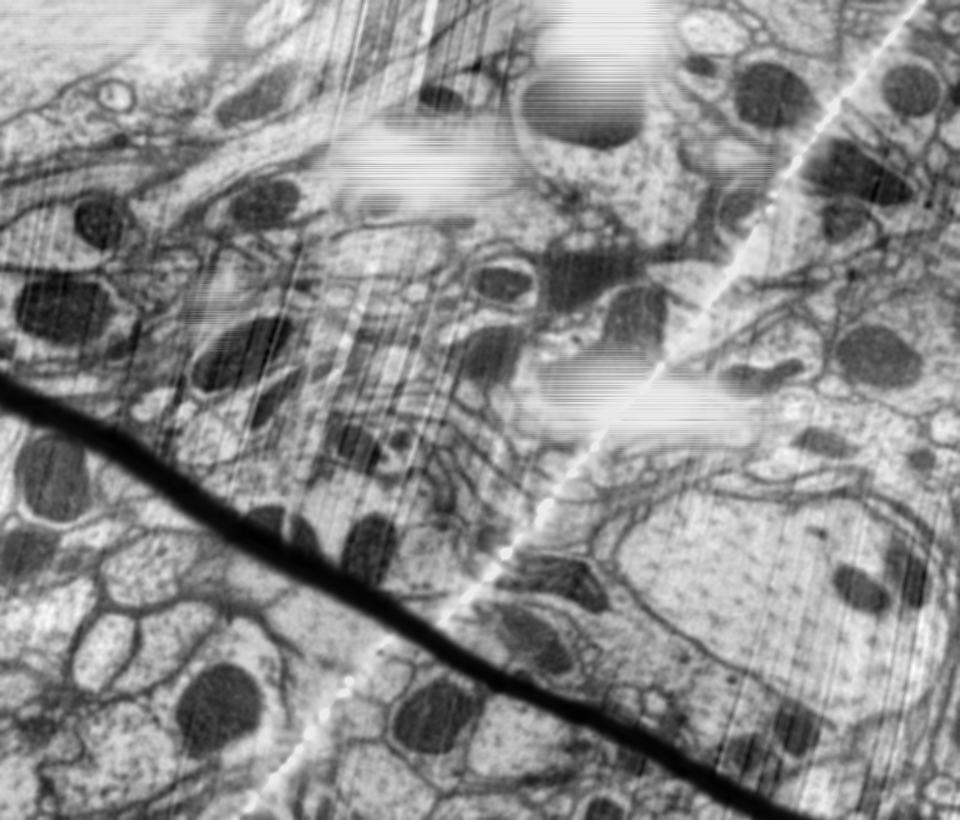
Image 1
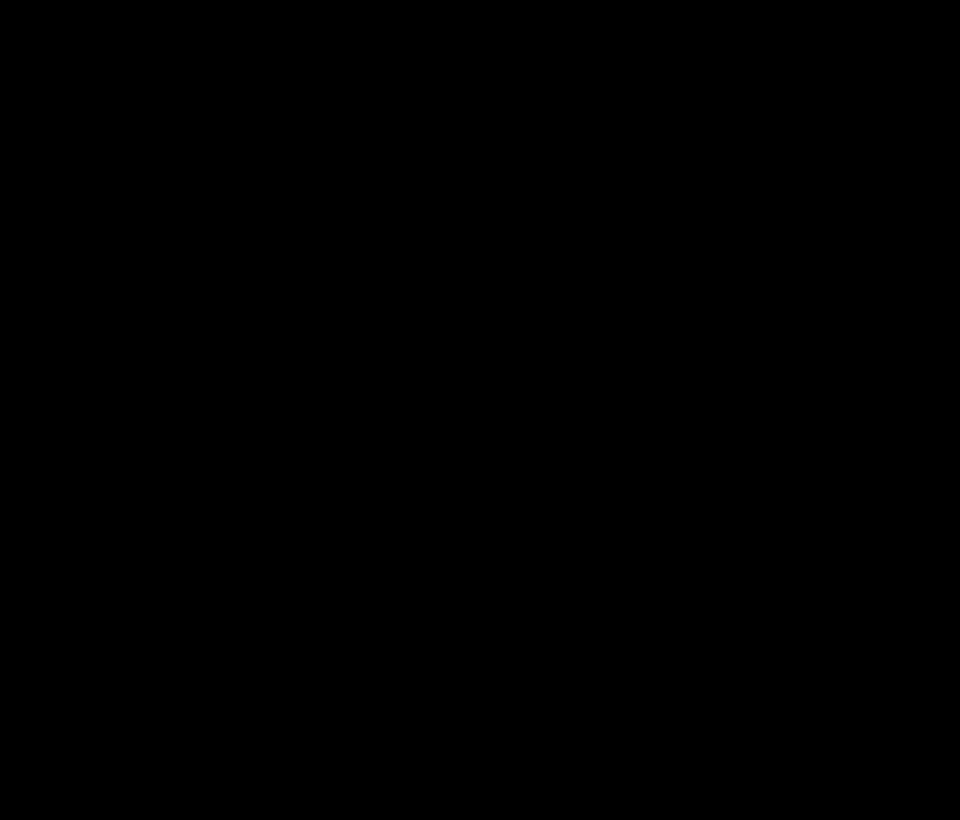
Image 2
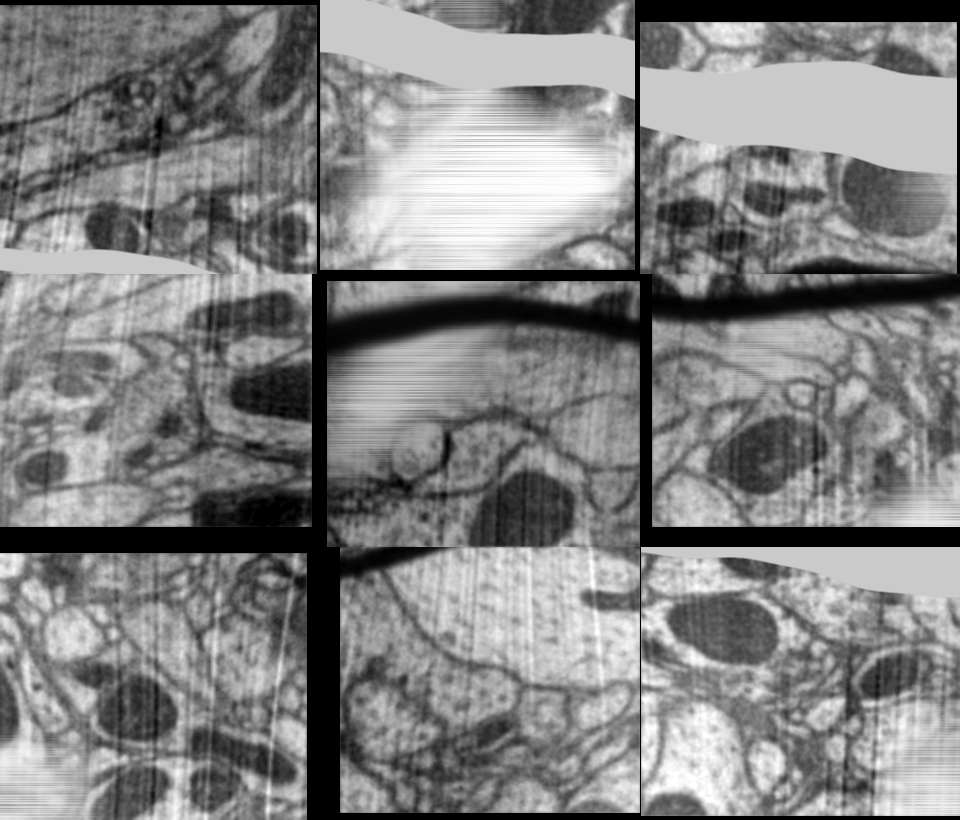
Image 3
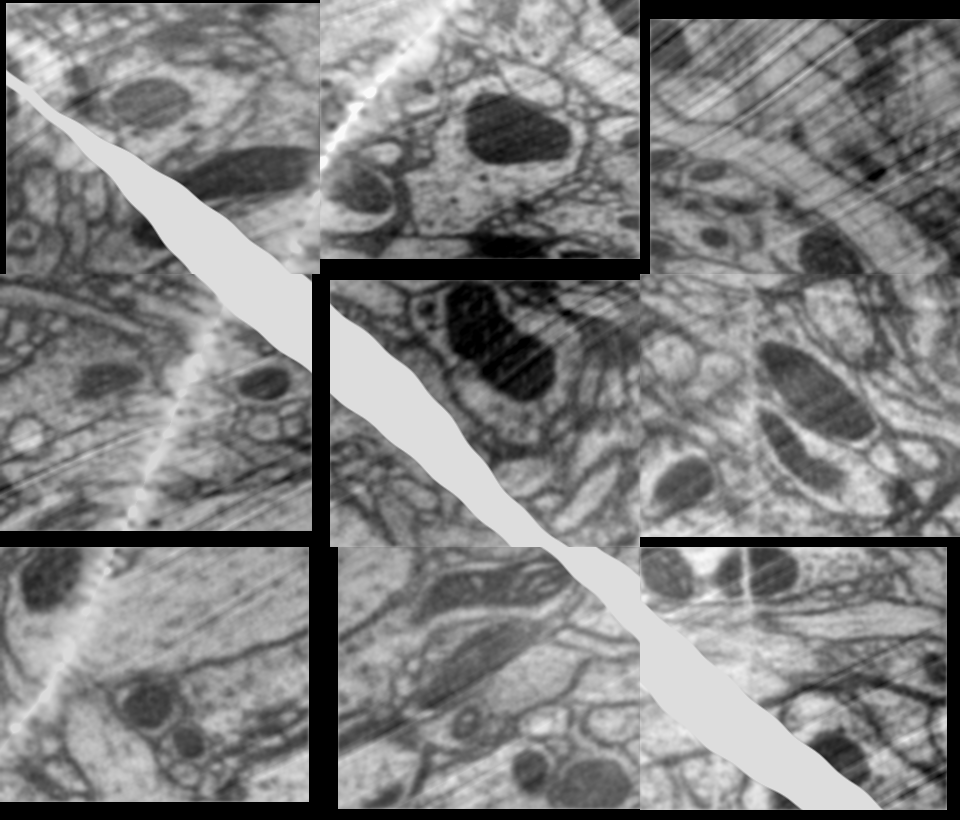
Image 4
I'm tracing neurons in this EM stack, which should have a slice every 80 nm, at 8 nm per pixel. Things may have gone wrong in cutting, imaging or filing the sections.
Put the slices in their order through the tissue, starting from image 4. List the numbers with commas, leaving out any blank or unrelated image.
4, 1, 3

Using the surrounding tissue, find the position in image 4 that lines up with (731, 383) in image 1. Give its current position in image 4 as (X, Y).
(275, 386)

